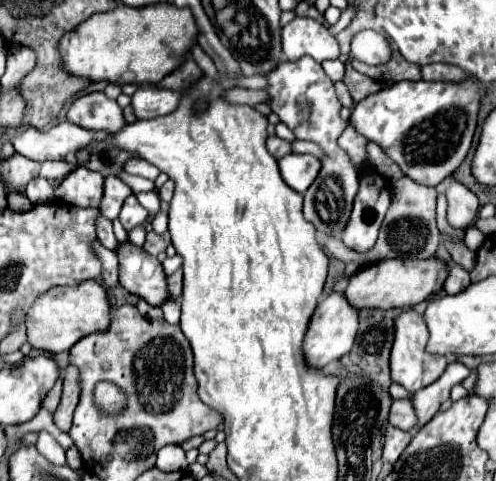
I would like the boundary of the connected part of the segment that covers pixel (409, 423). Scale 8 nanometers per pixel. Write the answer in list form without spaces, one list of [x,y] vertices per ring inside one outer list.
[[[397,399],[391,405],[391,413],[389,413],[389,423],[397,429],[403,431],[411,431],[417,425],[417,415],[413,409],[413,403],[409,399]]]

